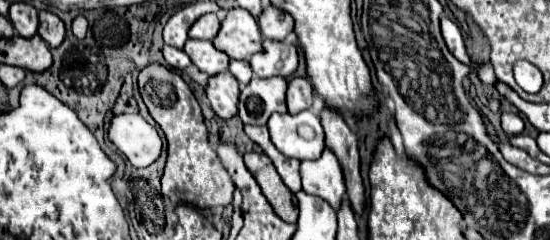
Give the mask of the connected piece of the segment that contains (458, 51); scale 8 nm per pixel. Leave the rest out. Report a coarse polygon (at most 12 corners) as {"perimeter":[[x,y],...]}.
{"perimeter":[[441,17],[441,33],[449,51],[465,65],[469,55],[459,27]]}

